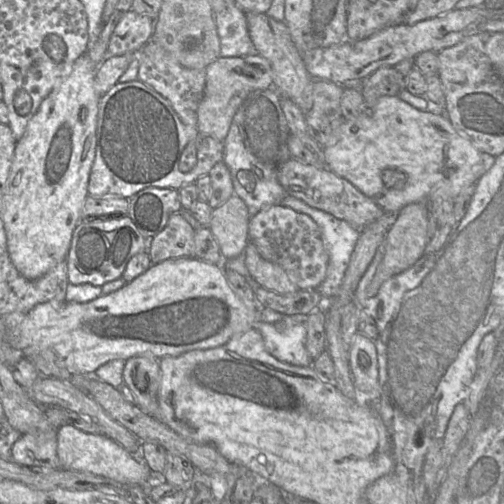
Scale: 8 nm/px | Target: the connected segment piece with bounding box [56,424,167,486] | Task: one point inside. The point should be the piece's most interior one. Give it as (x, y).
(77, 450)

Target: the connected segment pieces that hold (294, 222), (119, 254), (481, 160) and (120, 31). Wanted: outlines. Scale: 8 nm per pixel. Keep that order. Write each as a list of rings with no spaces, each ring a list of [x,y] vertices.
[[[275,204],[250,217],[248,234],[249,243],[256,246],[259,254],[285,269],[299,289],[315,289],[325,280],[329,255],[321,231],[310,216]]]
[[[127,215],[82,219],[73,231],[65,263],[68,281],[73,285],[92,284],[102,286],[121,277],[129,260],[138,253],[147,252],[149,239],[143,236]]]
[[[397,96],[379,97],[373,105],[368,105],[368,110],[362,116],[357,117],[354,121],[345,121],[339,127],[339,137],[334,145],[323,147],[326,168],[338,176],[348,180],[364,195],[371,198],[384,211],[392,214],[398,213],[404,206],[422,202],[424,203],[431,191],[443,189],[452,198],[455,198],[462,190],[471,185],[475,185],[481,177],[492,167],[496,156],[490,156],[480,152],[466,137],[460,134],[452,125],[447,115],[433,114],[427,111],[420,111],[411,105],[403,102]]]
[[[133,10],[125,12],[111,34],[108,52],[105,58],[108,58],[109,56],[121,56],[124,54],[135,54],[137,57],[138,53],[140,53],[143,47],[151,39],[153,31],[154,20],[152,18]]]

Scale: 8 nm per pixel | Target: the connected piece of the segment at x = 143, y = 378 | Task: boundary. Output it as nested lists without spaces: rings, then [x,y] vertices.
[[[143,355],[125,360],[123,381],[134,396],[138,407],[145,414],[158,418],[158,392],[161,381],[159,361]]]

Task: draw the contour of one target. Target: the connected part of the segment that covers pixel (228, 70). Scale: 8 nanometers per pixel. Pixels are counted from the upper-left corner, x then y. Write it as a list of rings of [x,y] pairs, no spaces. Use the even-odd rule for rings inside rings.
[[[260,54],[245,57],[222,57],[212,62],[206,68],[206,85],[204,96],[198,107],[197,128],[202,134],[211,136],[219,141],[224,142],[232,119],[242,103],[243,99],[252,91],[272,88],[274,92],[279,92],[273,85],[273,74],[270,62]]]

